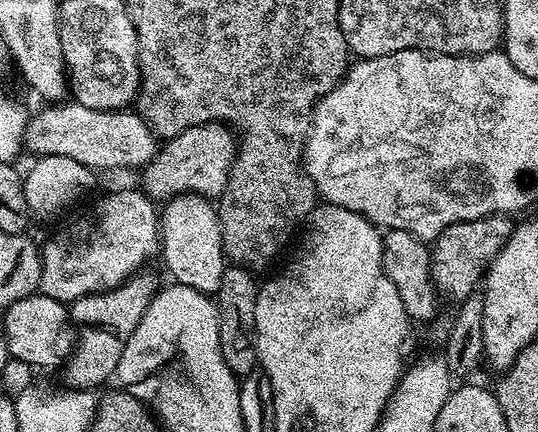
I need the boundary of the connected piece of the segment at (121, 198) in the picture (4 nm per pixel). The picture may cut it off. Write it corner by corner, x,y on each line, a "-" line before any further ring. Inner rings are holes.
121,189
99,198
86,217
51,234
45,245
43,241
40,292
66,303
92,293
105,293
108,289
118,289
146,268
145,261
158,256
158,206
144,192
134,189

